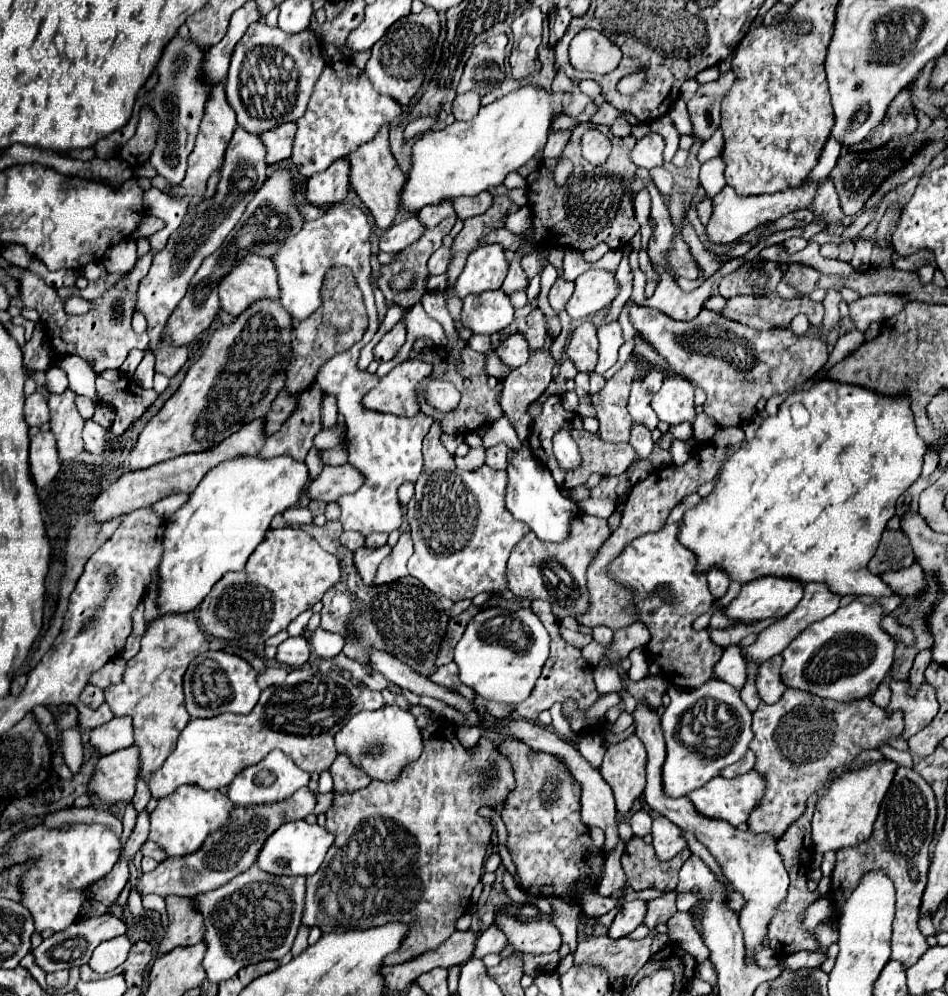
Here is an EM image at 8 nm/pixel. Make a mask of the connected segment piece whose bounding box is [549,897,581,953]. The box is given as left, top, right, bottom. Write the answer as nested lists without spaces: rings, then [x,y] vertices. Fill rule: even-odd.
[[[549,897],[549,901],[553,903],[553,923],[559,929],[563,943],[569,945],[570,952],[573,953],[575,946],[578,945],[577,926],[581,911],[577,909],[577,905],[563,905],[559,903],[559,899]]]

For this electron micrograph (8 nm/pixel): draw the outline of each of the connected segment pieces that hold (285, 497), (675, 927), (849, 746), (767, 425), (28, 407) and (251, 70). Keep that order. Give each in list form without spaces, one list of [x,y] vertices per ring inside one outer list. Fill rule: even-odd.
[[[239,457],[231,463],[221,463],[211,469],[197,489],[189,495],[187,503],[173,513],[167,523],[163,537],[163,557],[159,563],[159,593],[157,593],[157,617],[167,613],[187,613],[201,605],[211,587],[229,571],[243,571],[245,561],[255,551],[255,547],[263,541],[265,531],[269,529],[271,519],[277,513],[297,505],[299,497],[305,491],[309,481],[307,465],[295,463],[291,457],[279,459],[259,459],[259,457]]]
[[[677,911],[667,922],[669,938],[682,949],[693,955],[699,963],[709,959],[709,951],[693,927],[693,917],[690,913]]]
[[[787,689],[777,703],[759,703],[753,713],[755,737],[749,749],[755,753],[755,771],[765,777],[767,785],[763,799],[749,813],[749,831],[755,835],[769,833],[773,839],[781,839],[787,827],[803,815],[807,797],[819,791],[837,767],[851,763],[865,749],[885,745],[889,737],[899,737],[901,731],[901,715],[887,717],[885,709],[871,703],[871,697],[845,705]]]
[[[825,379],[817,385],[813,385],[809,391],[793,393],[785,403],[781,403],[779,413],[775,417],[769,417],[761,423],[761,427],[757,429],[757,433],[751,441],[743,441],[741,447],[737,447],[725,459],[721,473],[719,473],[719,481],[715,483],[715,489],[711,491],[711,495],[703,497],[699,505],[691,507],[683,515],[683,521],[679,525],[679,543],[683,543],[683,547],[687,547],[689,551],[695,553],[695,557],[697,557],[695,571],[707,573],[709,569],[717,567],[721,571],[727,571],[729,579],[737,581],[741,585],[755,581],[759,577],[765,577],[765,575],[773,575],[773,577],[785,577],[785,579],[799,581],[801,585],[811,583],[811,581],[825,583],[831,593],[841,595],[841,597],[843,595],[873,595],[873,597],[891,595],[891,589],[881,581],[881,577],[871,575],[867,571],[867,561],[875,555],[877,545],[881,541],[881,533],[885,531],[887,521],[895,515],[897,499],[921,475],[925,451],[927,451],[927,445],[915,431],[911,405],[905,395],[897,397],[897,399],[887,399],[887,397],[875,395],[875,391],[867,391],[865,387],[855,387],[855,385],[845,385],[845,383],[835,383],[831,379]]]
[[[33,393],[25,399],[25,421],[29,427],[39,427],[47,423],[49,407],[43,393]]]
[[[263,21],[251,23],[233,51],[225,83],[227,101],[237,113],[237,123],[245,131],[259,135],[303,117],[311,87],[315,87],[315,79],[319,79],[325,67],[319,47],[321,43],[311,29],[299,35],[287,35],[279,27],[269,27]]]

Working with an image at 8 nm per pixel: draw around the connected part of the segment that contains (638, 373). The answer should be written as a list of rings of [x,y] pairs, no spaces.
[[[631,353],[629,361],[607,381],[607,385],[591,395],[591,403],[597,409],[599,435],[611,443],[627,443],[631,437],[633,419],[627,411],[627,399],[635,379],[643,379],[649,373],[649,361],[637,353]]]

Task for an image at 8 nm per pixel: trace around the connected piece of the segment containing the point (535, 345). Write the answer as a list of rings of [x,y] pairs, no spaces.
[[[533,309],[525,319],[515,319],[507,329],[503,329],[501,333],[491,335],[491,349],[497,349],[499,343],[513,335],[513,333],[521,333],[527,339],[527,345],[531,347],[531,351],[543,347],[545,343],[545,315],[539,309]]]

